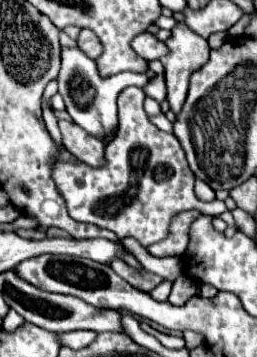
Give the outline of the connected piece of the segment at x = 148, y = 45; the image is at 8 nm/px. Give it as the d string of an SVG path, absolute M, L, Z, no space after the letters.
M144 32L144 34L136 36L136 40L132 40L132 48L144 60L160 60L162 56L166 56L170 52L168 46L166 46L166 42L158 40L150 32Z

